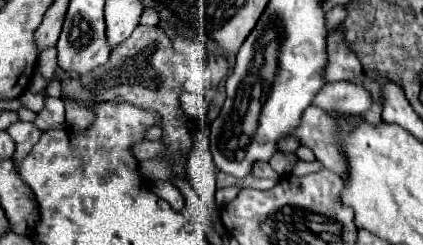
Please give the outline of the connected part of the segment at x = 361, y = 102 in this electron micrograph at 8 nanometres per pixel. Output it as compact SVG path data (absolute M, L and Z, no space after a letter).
M330 82L326 84L326 88L322 88L322 92L318 92L318 96L314 98L314 104L326 112L340 110L340 112L358 116L358 114L368 112L374 106L374 98L360 84Z

